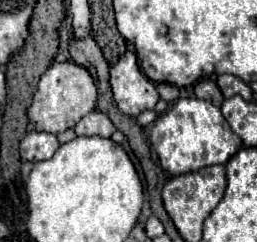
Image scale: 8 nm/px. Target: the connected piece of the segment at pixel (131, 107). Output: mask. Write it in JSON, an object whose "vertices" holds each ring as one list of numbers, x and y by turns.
{"vertices":[[132,52,122,54,120,60,110,68,110,84,116,106,132,118,144,110,152,110,160,100,154,82,140,72]]}

